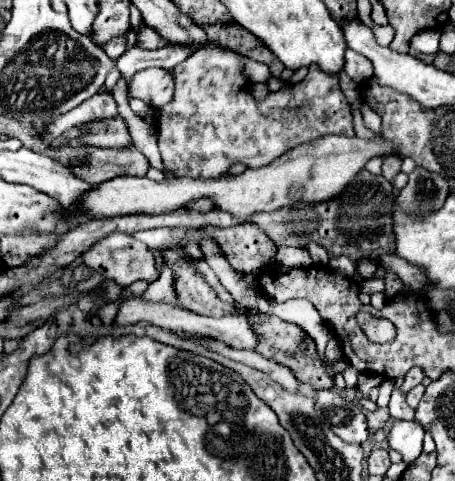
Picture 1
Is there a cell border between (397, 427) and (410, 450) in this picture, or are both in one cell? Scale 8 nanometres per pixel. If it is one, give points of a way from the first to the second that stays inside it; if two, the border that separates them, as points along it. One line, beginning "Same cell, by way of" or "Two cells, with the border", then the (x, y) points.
Same cell, by way of (406, 446)

